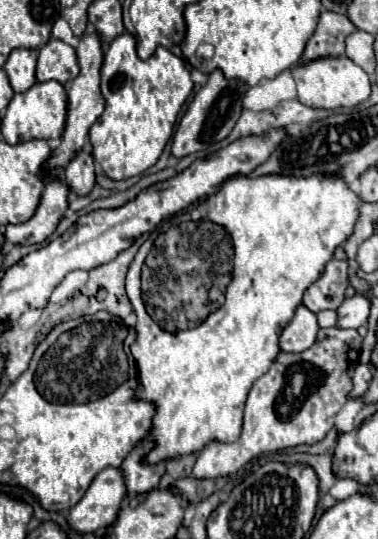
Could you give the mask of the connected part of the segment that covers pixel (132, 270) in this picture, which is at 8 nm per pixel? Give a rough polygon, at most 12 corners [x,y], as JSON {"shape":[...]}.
{"shape":[[233,177],[177,225],[221,225],[225,303],[195,329],[145,313],[147,465],[237,441],[303,291],[353,233],[341,177]]}

